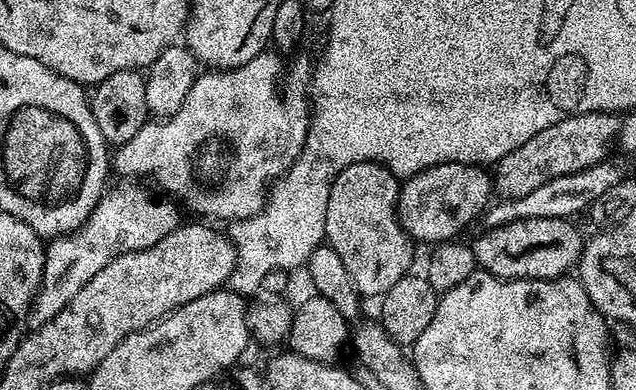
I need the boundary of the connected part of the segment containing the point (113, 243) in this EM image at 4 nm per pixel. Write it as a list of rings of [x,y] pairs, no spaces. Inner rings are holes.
[[[122,187],[119,191],[107,190],[103,198],[99,199],[93,215],[87,217],[85,223],[69,235],[59,235],[51,238],[45,244],[46,260],[42,283],[34,295],[34,302],[28,312],[28,323],[31,328],[43,327],[104,265],[108,265],[116,257],[124,253],[132,253],[140,249],[148,249],[156,245],[159,237],[166,235],[166,219],[164,217],[164,202],[150,200],[150,195],[142,191],[138,200],[130,199],[134,191],[130,187]],[[134,223],[138,223],[138,231],[142,235],[134,235]]]

